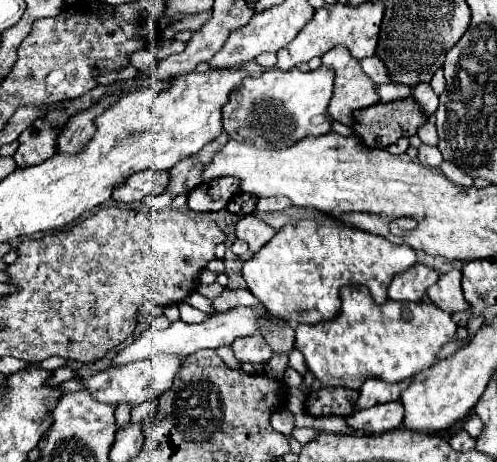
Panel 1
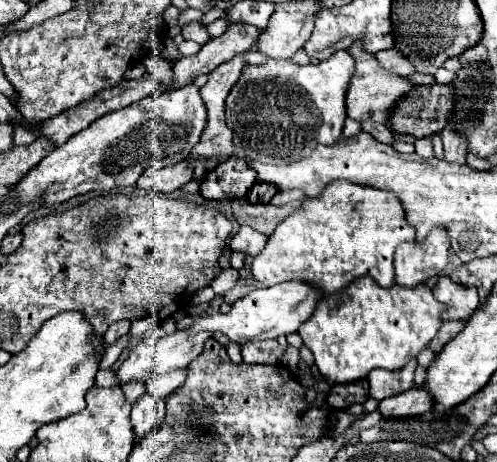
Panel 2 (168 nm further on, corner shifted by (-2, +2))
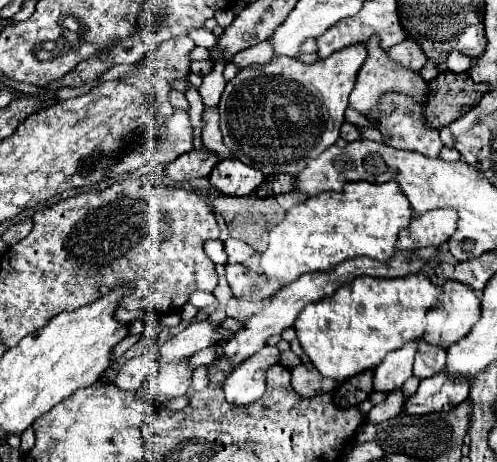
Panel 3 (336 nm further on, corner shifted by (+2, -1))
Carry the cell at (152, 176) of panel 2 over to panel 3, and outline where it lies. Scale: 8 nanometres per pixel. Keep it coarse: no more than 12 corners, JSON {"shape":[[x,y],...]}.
{"shape":[[192,151],[168,165],[172,181],[206,177],[220,159],[208,151]]}

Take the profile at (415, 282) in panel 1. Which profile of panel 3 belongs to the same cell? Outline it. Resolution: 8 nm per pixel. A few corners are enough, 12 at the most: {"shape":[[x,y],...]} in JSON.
{"shape":[[436,209],[412,223],[398,251],[440,247],[456,231],[456,213]]}

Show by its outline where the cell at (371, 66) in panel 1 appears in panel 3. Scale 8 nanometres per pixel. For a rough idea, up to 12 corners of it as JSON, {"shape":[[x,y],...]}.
{"shape":[[412,39],[394,45],[388,57],[410,71],[426,65]]}

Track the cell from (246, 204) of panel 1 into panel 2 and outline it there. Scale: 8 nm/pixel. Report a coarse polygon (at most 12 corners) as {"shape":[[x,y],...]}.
{"shape":[[262,182],[254,184],[248,192],[248,200],[270,202],[276,194],[276,186]]}

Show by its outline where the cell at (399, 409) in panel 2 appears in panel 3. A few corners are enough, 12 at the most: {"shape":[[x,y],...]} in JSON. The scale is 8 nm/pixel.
{"shape":[[444,371],[422,379],[404,413],[454,409],[470,393],[468,381]]}

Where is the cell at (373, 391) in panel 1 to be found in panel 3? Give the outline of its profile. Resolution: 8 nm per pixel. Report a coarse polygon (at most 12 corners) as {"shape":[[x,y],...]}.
{"shape":[[416,343],[374,369],[374,391],[394,391],[412,375]]}

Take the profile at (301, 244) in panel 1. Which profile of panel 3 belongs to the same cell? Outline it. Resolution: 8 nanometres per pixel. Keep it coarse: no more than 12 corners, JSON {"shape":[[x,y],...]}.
{"shape":[[394,181],[292,207],[260,253],[282,285],[396,253],[412,209]]}

